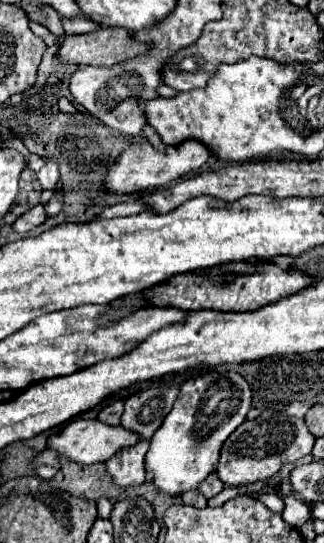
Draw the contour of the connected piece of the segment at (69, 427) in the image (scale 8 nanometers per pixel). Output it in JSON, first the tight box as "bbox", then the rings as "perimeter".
{"bbox":[48,418,138,464],"perimeter":[[[84,418],[72,420],[62,430],[48,436],[48,448],[50,450],[54,450],[60,456],[66,456],[68,460],[74,460],[78,464],[104,462],[114,452],[118,452],[130,444],[136,444],[136,442],[138,442],[138,436],[130,430],[124,430],[122,426],[108,426],[108,424],[102,424],[98,420],[84,420]]]}

